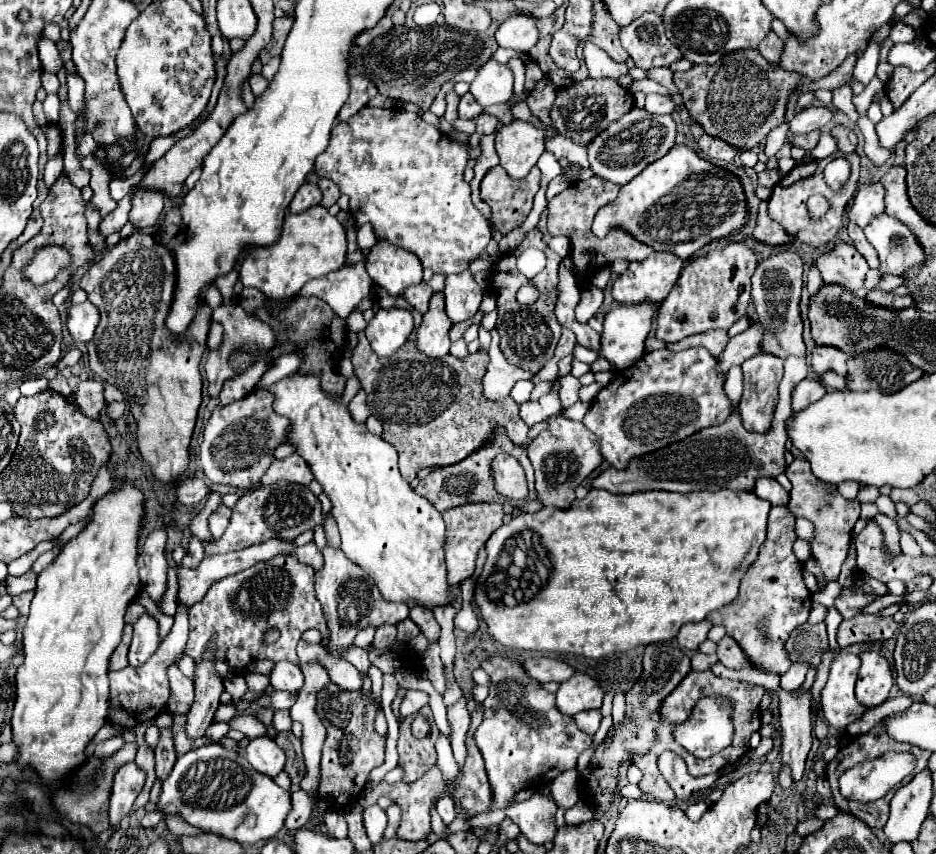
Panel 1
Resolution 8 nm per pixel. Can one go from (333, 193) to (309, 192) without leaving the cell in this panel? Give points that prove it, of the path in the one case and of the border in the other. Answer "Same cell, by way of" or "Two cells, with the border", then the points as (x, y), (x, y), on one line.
Two cells, with the border (316, 180), (316, 183), (319, 185), (319, 188), (322, 192), (321, 204)

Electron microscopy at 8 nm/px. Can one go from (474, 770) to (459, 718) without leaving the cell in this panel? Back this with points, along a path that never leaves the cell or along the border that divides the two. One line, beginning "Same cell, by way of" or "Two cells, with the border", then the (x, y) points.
Two cells, with the border (461, 770), (464, 768), (468, 756), (466, 739), (468, 737), (468, 731), (472, 720), (470, 715), (471, 711)

